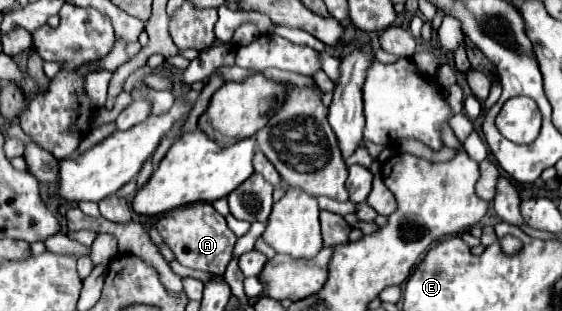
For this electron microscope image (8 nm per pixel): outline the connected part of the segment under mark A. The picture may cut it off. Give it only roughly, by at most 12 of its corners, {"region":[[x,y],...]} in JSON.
{"region":[[210,203],[156,229],[180,265],[224,275],[236,235]]}

